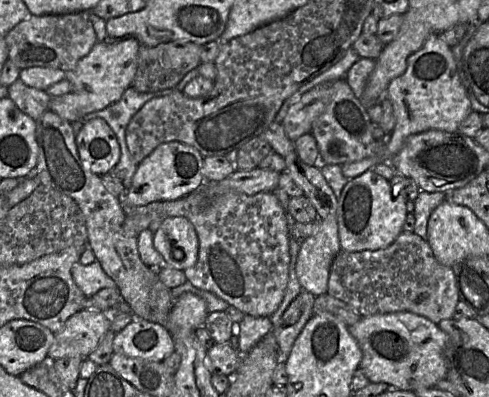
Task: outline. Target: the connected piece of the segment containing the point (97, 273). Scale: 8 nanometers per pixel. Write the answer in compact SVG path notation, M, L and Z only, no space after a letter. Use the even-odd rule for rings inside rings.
M98 261L84 265L75 262L71 267L73 281L86 297L95 295L102 288L116 288L117 285L102 269Z

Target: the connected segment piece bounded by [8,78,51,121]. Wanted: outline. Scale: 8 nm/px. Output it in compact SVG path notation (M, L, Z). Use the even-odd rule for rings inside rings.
M19 78L8 87L8 94L17 107L35 121L49 110L51 96L44 90L27 86Z

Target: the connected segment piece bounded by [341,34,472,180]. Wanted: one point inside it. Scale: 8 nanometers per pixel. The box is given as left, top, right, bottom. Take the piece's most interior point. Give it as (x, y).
(429, 95)

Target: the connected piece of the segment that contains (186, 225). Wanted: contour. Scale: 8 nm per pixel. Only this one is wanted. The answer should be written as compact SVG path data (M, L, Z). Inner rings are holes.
M174 216L162 220L153 231L153 245L169 267L184 271L197 262L198 236L193 224L185 217ZM175 248L182 250L182 259L174 258Z

